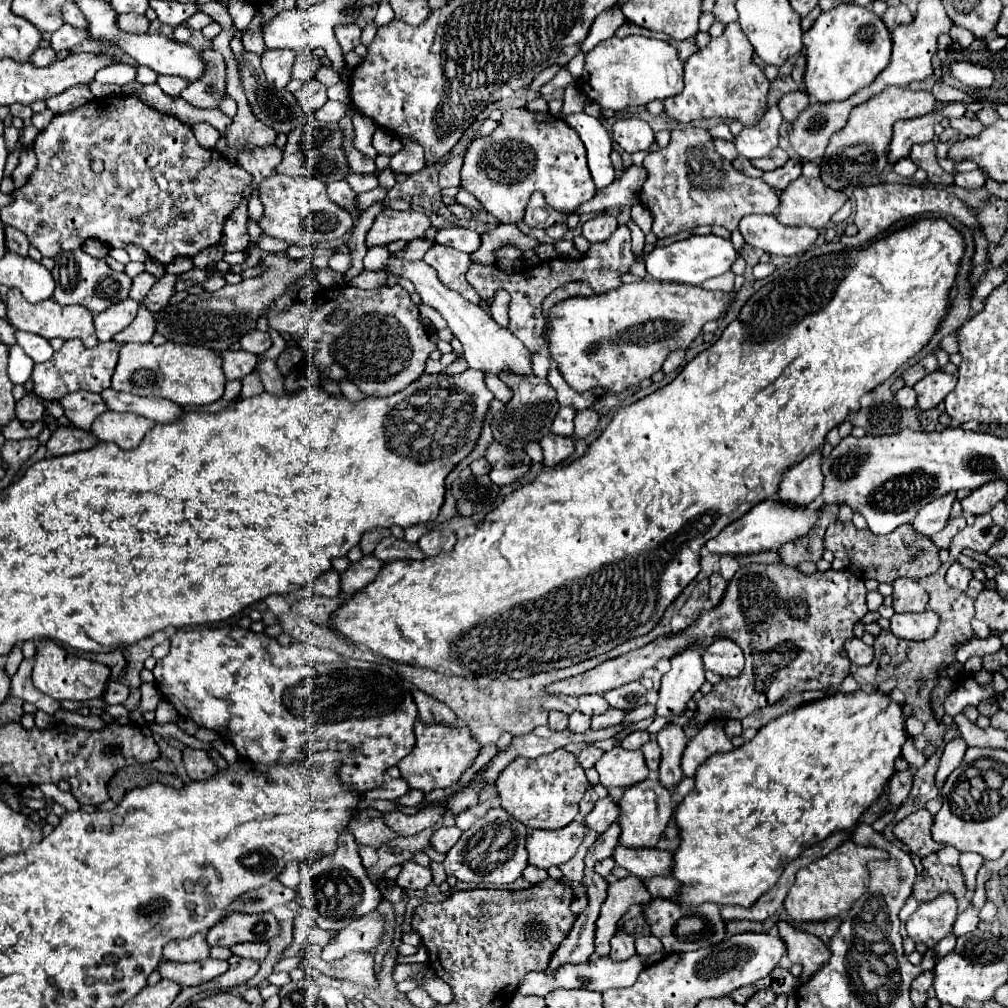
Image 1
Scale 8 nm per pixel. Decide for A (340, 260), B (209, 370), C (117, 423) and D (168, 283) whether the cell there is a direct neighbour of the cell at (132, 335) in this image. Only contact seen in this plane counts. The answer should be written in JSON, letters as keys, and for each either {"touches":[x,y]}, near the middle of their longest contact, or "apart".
{"A":"apart","B":{"touches":[136,341]},"C":"apart","D":{"touches":[147,307]}}

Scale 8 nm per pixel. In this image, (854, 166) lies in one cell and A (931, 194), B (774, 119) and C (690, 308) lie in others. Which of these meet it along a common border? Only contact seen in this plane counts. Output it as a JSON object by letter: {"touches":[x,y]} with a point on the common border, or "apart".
{"A":{"touches":[866,185]},"B":"apart","C":"apart"}

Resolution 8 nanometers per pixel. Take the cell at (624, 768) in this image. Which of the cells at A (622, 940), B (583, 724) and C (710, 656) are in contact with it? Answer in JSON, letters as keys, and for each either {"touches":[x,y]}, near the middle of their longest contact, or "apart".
{"A":"apart","B":"apart","C":"apart"}

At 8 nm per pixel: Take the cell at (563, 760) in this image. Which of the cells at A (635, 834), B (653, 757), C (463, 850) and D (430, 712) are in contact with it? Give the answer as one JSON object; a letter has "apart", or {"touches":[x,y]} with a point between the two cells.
{"A":"apart","B":"apart","C":{"touches":[515,818]},"D":"apart"}

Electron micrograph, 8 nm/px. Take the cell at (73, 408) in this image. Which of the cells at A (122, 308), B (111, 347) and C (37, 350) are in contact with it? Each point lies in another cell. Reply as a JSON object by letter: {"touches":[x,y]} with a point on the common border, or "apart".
{"A":"apart","B":{"touches":[79,390]},"C":"apart"}

